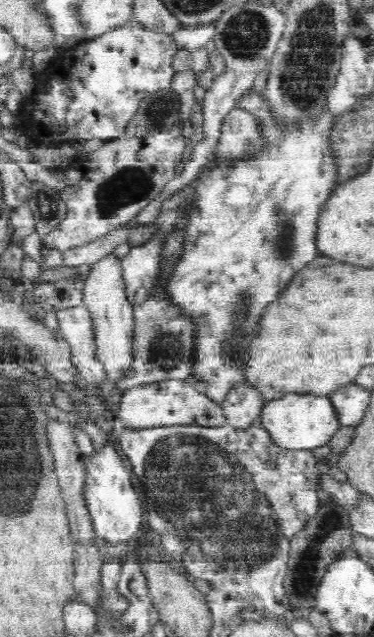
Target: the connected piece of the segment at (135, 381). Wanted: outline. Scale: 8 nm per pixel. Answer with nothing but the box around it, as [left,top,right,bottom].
[119,296,194,393]

